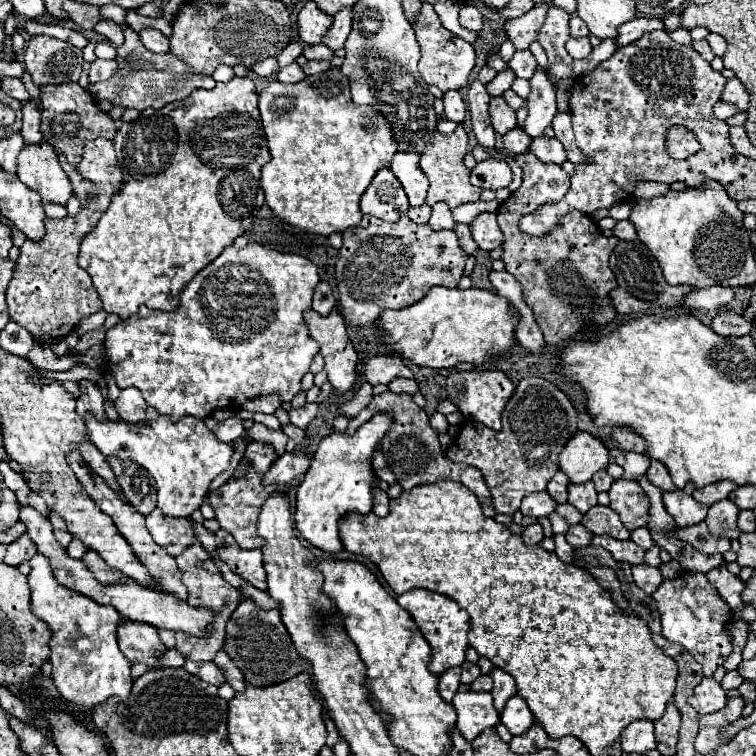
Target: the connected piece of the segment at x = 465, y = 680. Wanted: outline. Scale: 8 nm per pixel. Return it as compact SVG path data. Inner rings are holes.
M464 662L462 664L462 684L472 684L480 676L480 668L476 664Z

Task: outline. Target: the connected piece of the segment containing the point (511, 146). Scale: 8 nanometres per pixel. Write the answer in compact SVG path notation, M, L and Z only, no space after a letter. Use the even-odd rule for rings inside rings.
M514 128L510 132L506 132L502 136L502 144L510 154L520 154L520 152L528 152L532 138L522 130L522 128Z

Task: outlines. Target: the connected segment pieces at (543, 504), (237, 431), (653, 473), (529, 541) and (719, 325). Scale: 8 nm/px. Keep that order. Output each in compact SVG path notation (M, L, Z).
M536 492L536 494L526 494L520 506L520 512L524 516L534 516L534 518L542 518L554 512L556 502L548 496L548 492Z
M232 416L220 424L220 428L216 430L216 438L222 442L232 442L232 440L238 440L244 432L246 432L244 420L240 416Z
M650 460L650 468L648 468L646 476L660 490L666 490L666 492L674 490L674 482L670 480L670 472L666 472L666 466L660 460Z
M538 522L526 526L524 532L522 532L522 540L524 540L526 546L534 546L534 544L538 544L542 538L544 538L544 534L542 534L542 526L540 526Z
M724 310L720 312L714 320L712 320L712 330L720 336L746 336L752 332L752 324L748 320L744 320L744 316L736 314L736 312L730 312L730 310Z

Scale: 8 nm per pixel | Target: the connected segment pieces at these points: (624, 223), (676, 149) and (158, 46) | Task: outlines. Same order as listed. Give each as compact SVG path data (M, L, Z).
M620 220L620 222L616 222L616 226L614 226L614 236L618 236L620 240L636 240L636 230L634 230L634 226L632 226L632 222L630 220Z
M670 126L666 134L666 148L672 158L688 158L700 150L700 144L688 128L682 126Z
M154 28L142 30L142 32L140 32L140 40L142 40L142 44L144 44L150 52L154 52L154 54L166 54L166 52L170 50L168 38L166 38L162 32L154 30Z

